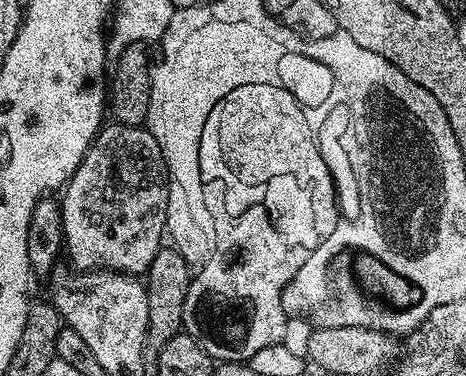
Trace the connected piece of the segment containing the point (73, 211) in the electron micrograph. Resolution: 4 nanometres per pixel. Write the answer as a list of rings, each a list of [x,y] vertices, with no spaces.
[[[107,122],[94,136],[86,156],[82,158],[82,164],[61,195],[64,251],[66,255],[70,254],[69,262],[75,268],[113,269],[135,277],[149,271],[154,255],[164,243],[169,197],[166,162],[150,129]]]

